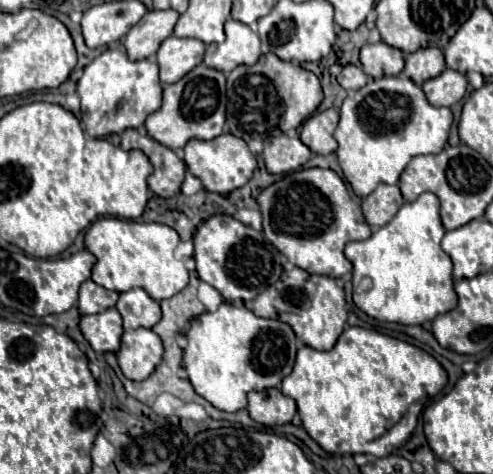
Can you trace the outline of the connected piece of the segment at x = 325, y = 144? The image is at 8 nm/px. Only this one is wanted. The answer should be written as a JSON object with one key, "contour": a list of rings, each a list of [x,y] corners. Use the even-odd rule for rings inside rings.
{"contour":[[[326,109],[306,119],[306,125],[302,125],[302,131],[300,131],[300,139],[306,147],[310,147],[310,151],[328,155],[338,147],[334,139],[336,125],[338,125],[338,111]]]}

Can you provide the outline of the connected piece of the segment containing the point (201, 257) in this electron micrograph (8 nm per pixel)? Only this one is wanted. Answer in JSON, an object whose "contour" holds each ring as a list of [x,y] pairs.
{"contour":[[[212,215],[196,229],[194,261],[200,279],[218,289],[226,301],[252,301],[268,285],[274,285],[282,273],[280,253],[264,233],[254,231],[230,215]]]}

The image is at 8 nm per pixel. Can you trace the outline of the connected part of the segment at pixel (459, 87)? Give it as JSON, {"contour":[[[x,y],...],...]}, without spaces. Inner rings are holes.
{"contour":[[[444,69],[444,73],[422,85],[426,99],[436,107],[450,107],[458,103],[466,95],[466,87],[466,77],[454,69]]]}

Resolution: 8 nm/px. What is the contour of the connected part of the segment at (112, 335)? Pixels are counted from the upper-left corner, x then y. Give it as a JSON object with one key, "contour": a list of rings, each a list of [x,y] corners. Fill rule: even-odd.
{"contour":[[[114,307],[98,315],[84,315],[80,319],[80,329],[94,351],[116,353],[120,349],[122,321],[120,321],[120,313],[116,313]]]}

